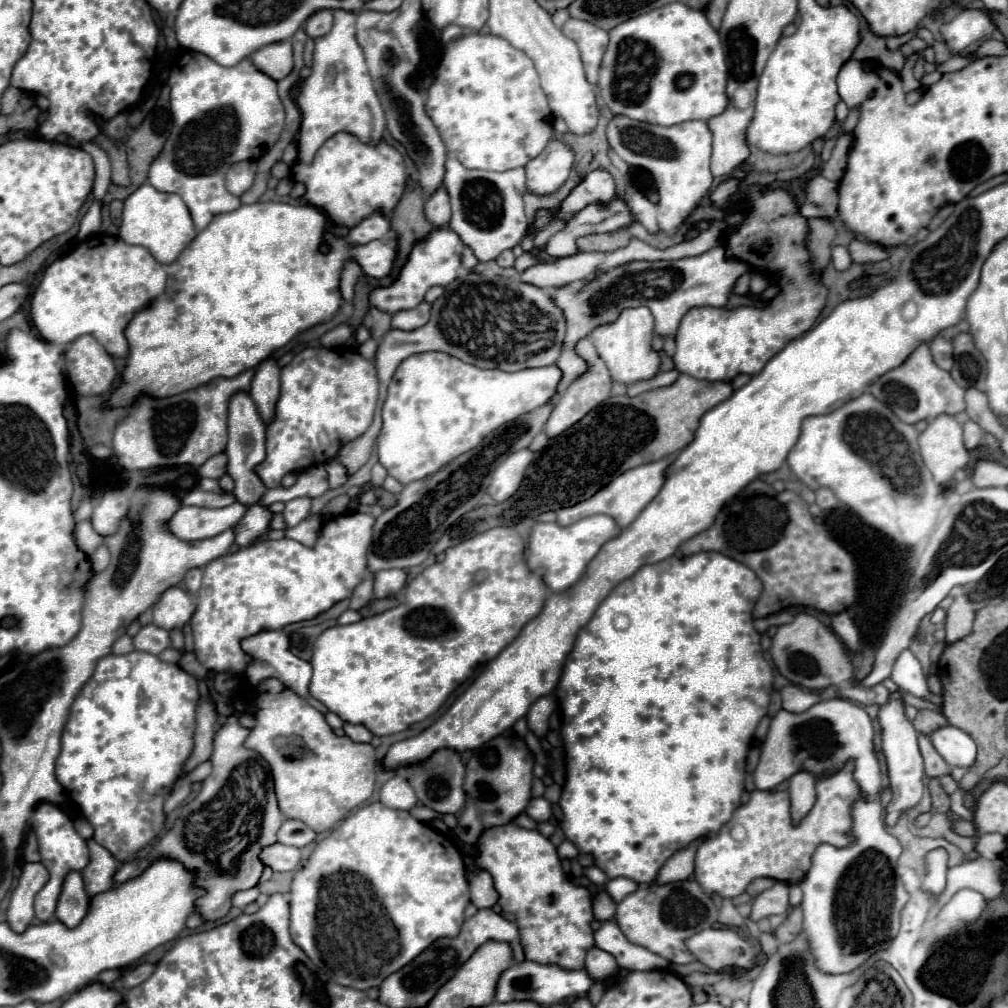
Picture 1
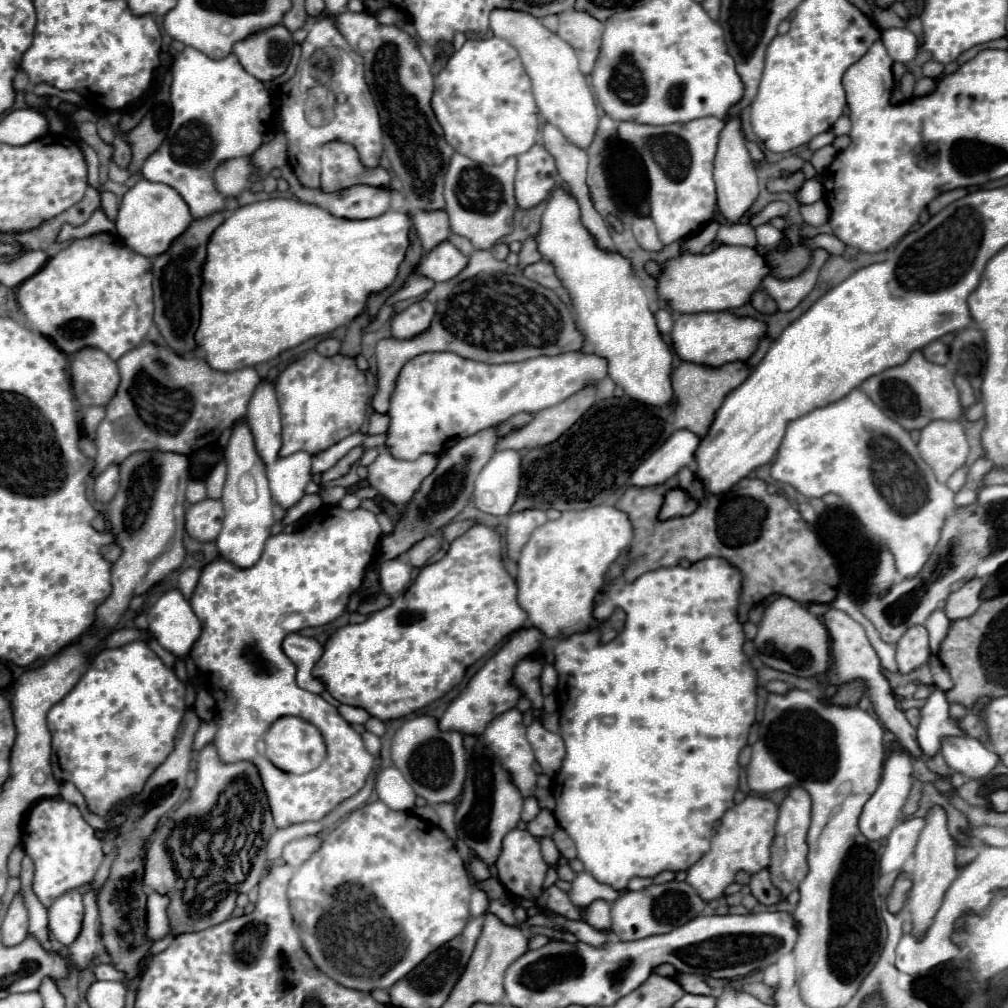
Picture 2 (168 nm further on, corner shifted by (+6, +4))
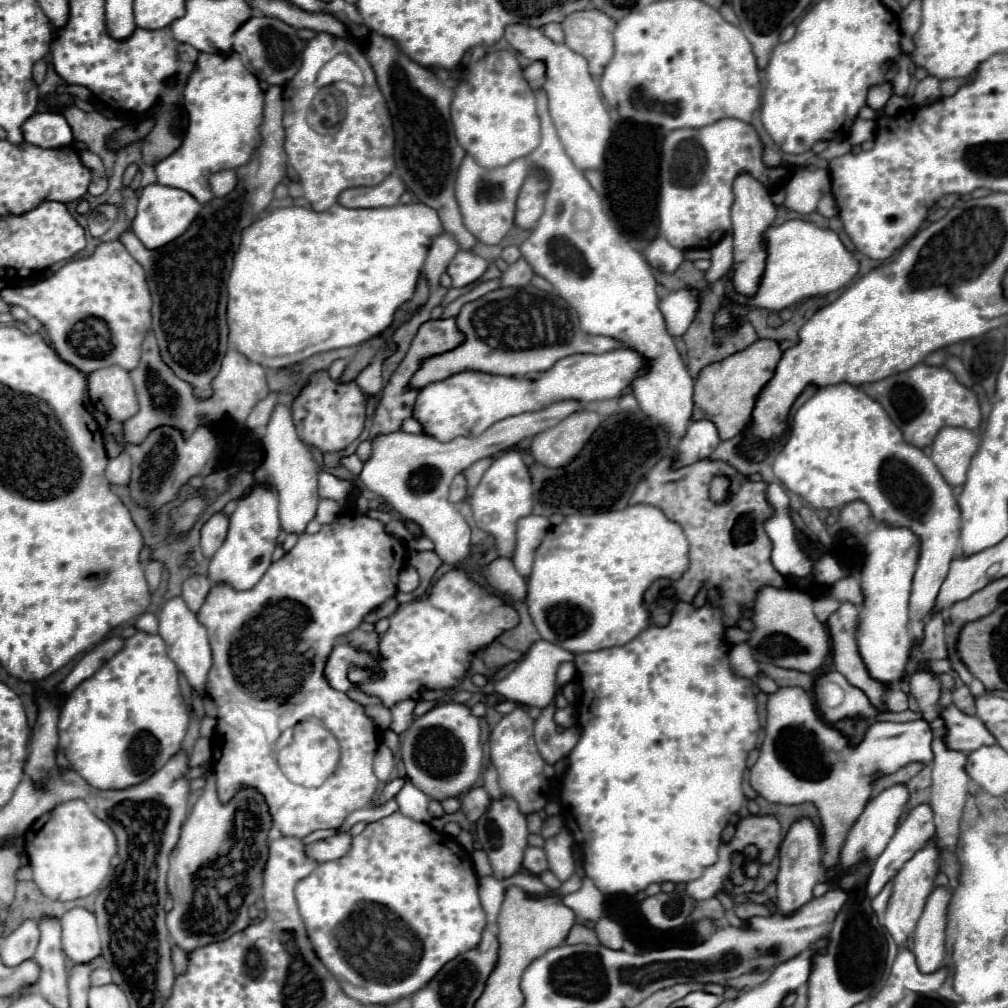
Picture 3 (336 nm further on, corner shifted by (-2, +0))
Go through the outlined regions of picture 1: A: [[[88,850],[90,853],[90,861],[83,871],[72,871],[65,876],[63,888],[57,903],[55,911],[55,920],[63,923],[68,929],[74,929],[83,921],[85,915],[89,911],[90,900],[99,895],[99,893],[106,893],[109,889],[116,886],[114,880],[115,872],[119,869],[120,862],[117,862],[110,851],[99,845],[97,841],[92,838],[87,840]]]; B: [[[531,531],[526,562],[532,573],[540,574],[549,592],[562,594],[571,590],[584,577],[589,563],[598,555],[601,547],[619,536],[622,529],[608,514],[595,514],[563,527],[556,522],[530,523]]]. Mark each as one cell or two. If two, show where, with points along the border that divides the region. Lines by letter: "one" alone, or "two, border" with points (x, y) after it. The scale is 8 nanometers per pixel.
A: two, border (80, 872), (84, 891), (90, 899)
B: one

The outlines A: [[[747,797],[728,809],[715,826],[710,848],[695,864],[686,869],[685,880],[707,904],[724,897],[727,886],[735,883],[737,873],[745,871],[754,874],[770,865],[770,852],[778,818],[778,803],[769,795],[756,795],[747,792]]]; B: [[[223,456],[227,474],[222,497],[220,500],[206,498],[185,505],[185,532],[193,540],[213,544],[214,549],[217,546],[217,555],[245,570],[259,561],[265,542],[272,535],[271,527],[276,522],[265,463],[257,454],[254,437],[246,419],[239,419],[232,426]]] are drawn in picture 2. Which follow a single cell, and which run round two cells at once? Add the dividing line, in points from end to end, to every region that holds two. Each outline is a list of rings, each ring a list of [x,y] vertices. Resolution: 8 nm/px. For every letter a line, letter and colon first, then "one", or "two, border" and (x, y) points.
A: one
B: two, border (220, 499), (224, 508), (223, 518), (221, 528), (213, 543)

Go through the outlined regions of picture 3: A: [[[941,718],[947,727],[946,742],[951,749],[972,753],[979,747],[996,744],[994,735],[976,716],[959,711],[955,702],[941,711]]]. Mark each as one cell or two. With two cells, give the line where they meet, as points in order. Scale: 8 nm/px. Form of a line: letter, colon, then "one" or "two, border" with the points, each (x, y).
A: one

